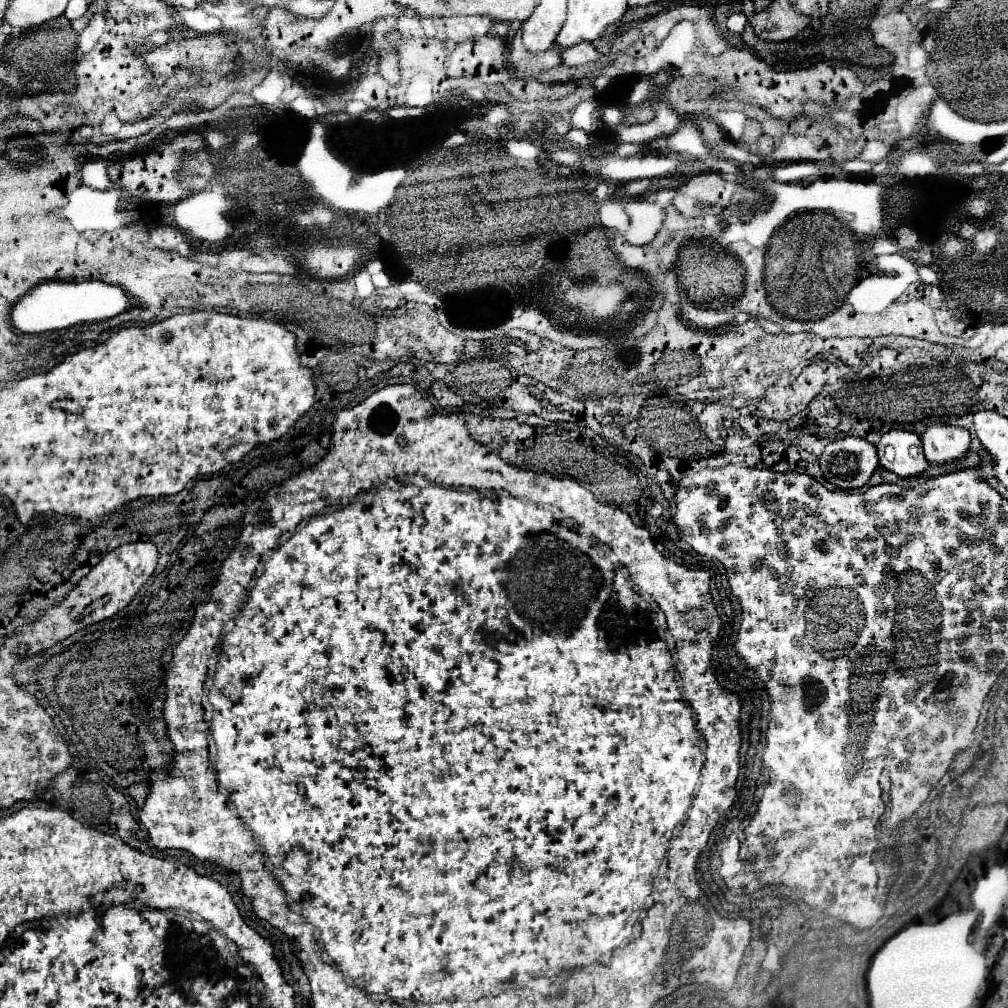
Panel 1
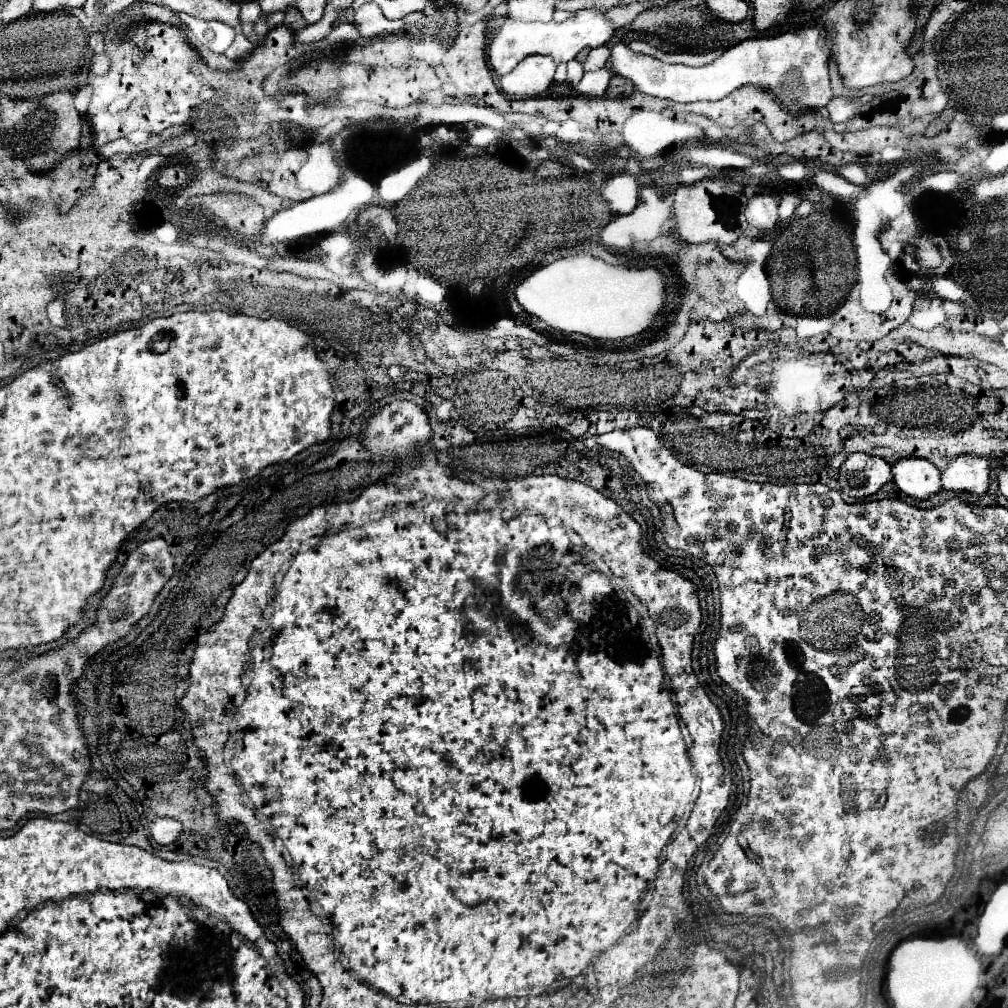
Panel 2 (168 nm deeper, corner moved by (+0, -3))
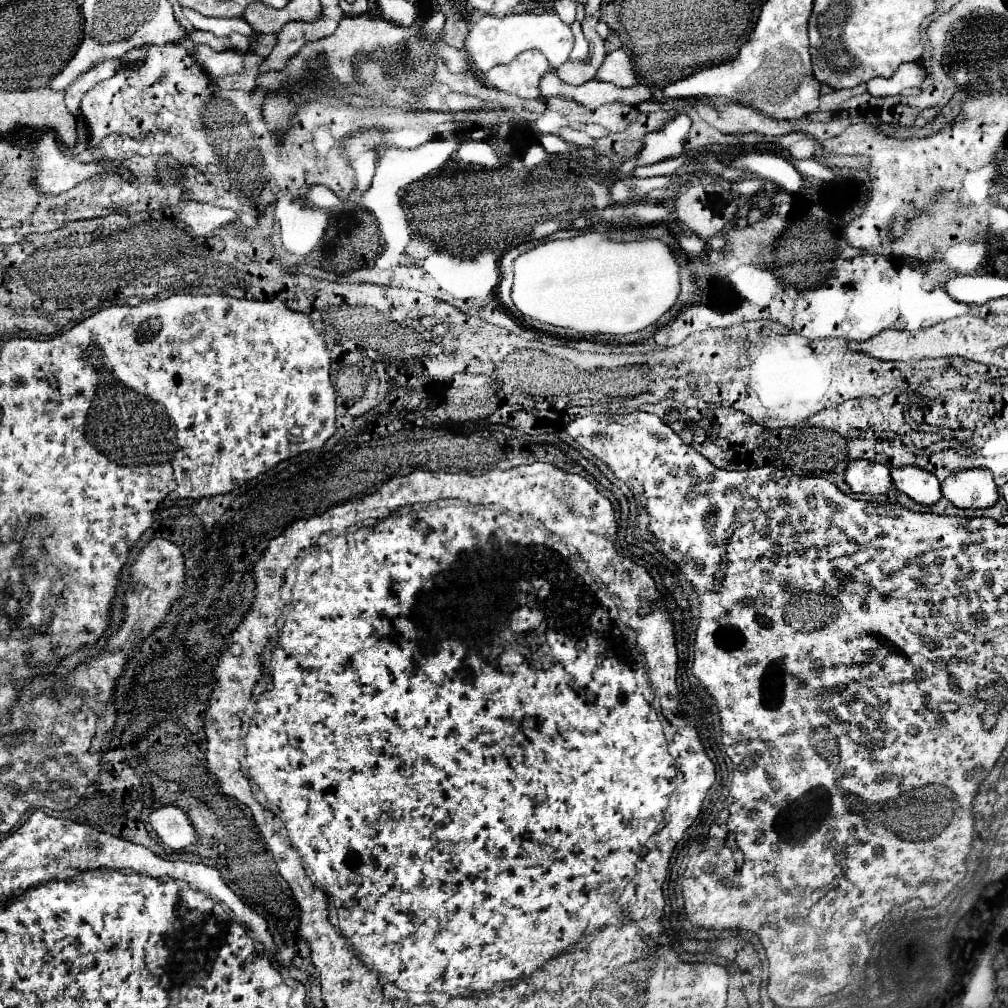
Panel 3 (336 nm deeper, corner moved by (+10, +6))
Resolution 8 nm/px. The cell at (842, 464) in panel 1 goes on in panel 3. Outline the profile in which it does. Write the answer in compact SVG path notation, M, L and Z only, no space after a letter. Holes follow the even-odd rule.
M864 458L848 462L844 470L844 480L850 490L858 494L882 494L892 486L890 470Z

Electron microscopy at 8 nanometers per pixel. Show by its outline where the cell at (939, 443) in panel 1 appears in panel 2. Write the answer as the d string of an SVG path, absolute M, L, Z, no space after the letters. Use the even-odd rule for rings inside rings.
M960 455L942 471L942 487L956 493L984 495L990 487L990 469L984 457Z

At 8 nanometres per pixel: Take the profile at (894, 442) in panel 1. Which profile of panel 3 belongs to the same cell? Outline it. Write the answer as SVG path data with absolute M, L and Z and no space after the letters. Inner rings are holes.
M918 466L896 468L896 470L890 470L890 474L894 480L894 486L920 504L930 506L938 502L938 498L942 496L938 478L934 474L920 470Z

